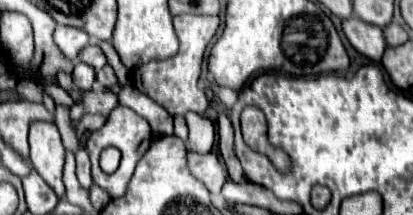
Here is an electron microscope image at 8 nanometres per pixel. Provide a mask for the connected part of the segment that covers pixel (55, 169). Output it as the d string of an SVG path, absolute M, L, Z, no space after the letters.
M34 123L30 127L30 161L40 177L54 189L58 199L66 195L62 183L62 167L64 167L66 149L60 141L60 133L56 125L50 123Z

